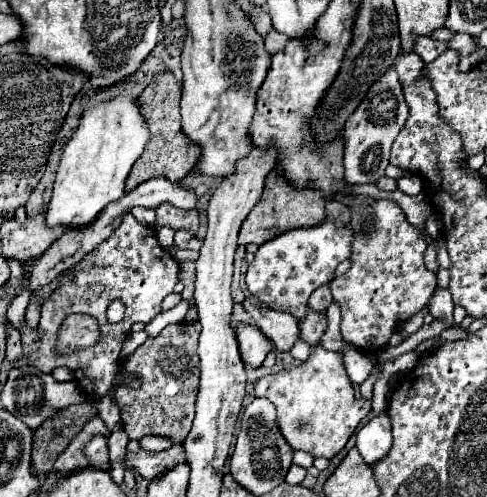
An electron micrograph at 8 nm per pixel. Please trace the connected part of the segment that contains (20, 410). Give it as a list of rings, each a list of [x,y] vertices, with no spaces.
[[[30,365],[14,367],[8,373],[6,385],[2,389],[2,407],[6,411],[10,411],[12,415],[16,415],[18,419],[22,419],[30,429],[40,427],[40,423],[44,419],[50,419],[58,411],[58,407],[66,407],[70,403],[80,403],[84,399],[86,399],[86,395],[84,395],[84,391],[80,391],[78,383],[74,383],[74,381],[58,383],[52,375],[36,371],[36,367],[30,367]]]

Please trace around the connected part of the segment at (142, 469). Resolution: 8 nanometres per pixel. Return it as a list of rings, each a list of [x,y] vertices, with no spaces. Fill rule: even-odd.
[[[174,445],[166,451],[138,451],[136,455],[128,455],[128,465],[134,467],[144,479],[152,479],[160,473],[160,469],[170,469],[178,463],[186,463],[186,451],[182,445]]]

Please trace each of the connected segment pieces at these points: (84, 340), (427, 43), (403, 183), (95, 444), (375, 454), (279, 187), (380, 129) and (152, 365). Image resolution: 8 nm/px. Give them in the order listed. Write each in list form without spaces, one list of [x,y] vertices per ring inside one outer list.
[[[68,315],[58,331],[58,339],[56,339],[56,351],[58,355],[62,355],[62,349],[66,347],[66,343],[82,343],[82,347],[90,347],[94,343],[100,341],[100,327],[98,321],[92,315]]]
[[[420,35],[420,37],[416,37],[412,49],[414,49],[416,55],[420,55],[420,59],[422,59],[424,63],[430,63],[432,59],[436,59],[436,55],[440,55],[440,51],[446,51],[448,47],[446,47],[446,43],[442,43],[442,41],[434,41],[432,37]]]
[[[410,175],[410,177],[400,177],[398,179],[398,189],[406,195],[418,195],[422,191],[422,181],[418,175]]]
[[[94,435],[82,449],[84,457],[90,459],[90,467],[110,471],[110,459],[108,459],[108,443],[104,435]]]
[[[386,411],[372,417],[356,435],[356,447],[362,459],[372,465],[376,459],[382,459],[392,447],[392,427]]]
[[[276,169],[268,173],[264,183],[264,193],[260,201],[254,205],[250,215],[244,219],[240,227],[240,243],[242,245],[262,245],[268,239],[296,227],[308,227],[312,223],[320,223],[324,219],[324,197],[316,189],[296,189],[292,187]]]
[[[390,69],[370,87],[368,95],[344,127],[344,179],[348,183],[376,183],[384,175],[390,163],[390,147],[406,123],[408,111],[402,83],[398,81],[396,71]]]
[[[176,323],[166,325],[160,335],[148,337],[126,359],[126,369],[142,379],[138,389],[126,385],[116,387],[116,403],[122,411],[122,425],[130,439],[142,439],[144,435],[166,435],[176,443],[184,441],[192,427],[196,383],[198,383],[198,333],[200,325]]]

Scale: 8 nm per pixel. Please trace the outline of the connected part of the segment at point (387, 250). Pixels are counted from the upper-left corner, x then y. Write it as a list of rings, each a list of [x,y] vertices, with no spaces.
[[[362,197],[360,203],[352,205],[350,225],[354,229],[352,267],[346,275],[334,279],[330,289],[342,309],[342,339],[354,347],[376,351],[388,343],[402,321],[426,307],[428,297],[436,289],[436,275],[424,265],[424,237],[406,221],[396,203]]]

